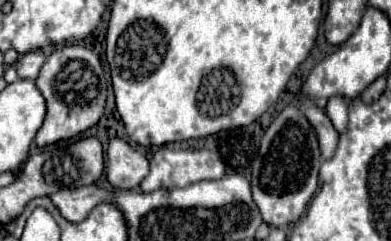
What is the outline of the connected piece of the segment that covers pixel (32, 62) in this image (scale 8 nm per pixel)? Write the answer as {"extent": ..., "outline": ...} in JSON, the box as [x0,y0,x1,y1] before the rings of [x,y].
{"extent":[16,51,46,79],"outline":[[[30,51],[30,53],[24,53],[20,55],[20,59],[16,61],[16,69],[18,69],[18,77],[20,79],[36,79],[42,65],[46,61],[46,55],[42,51]]]}

